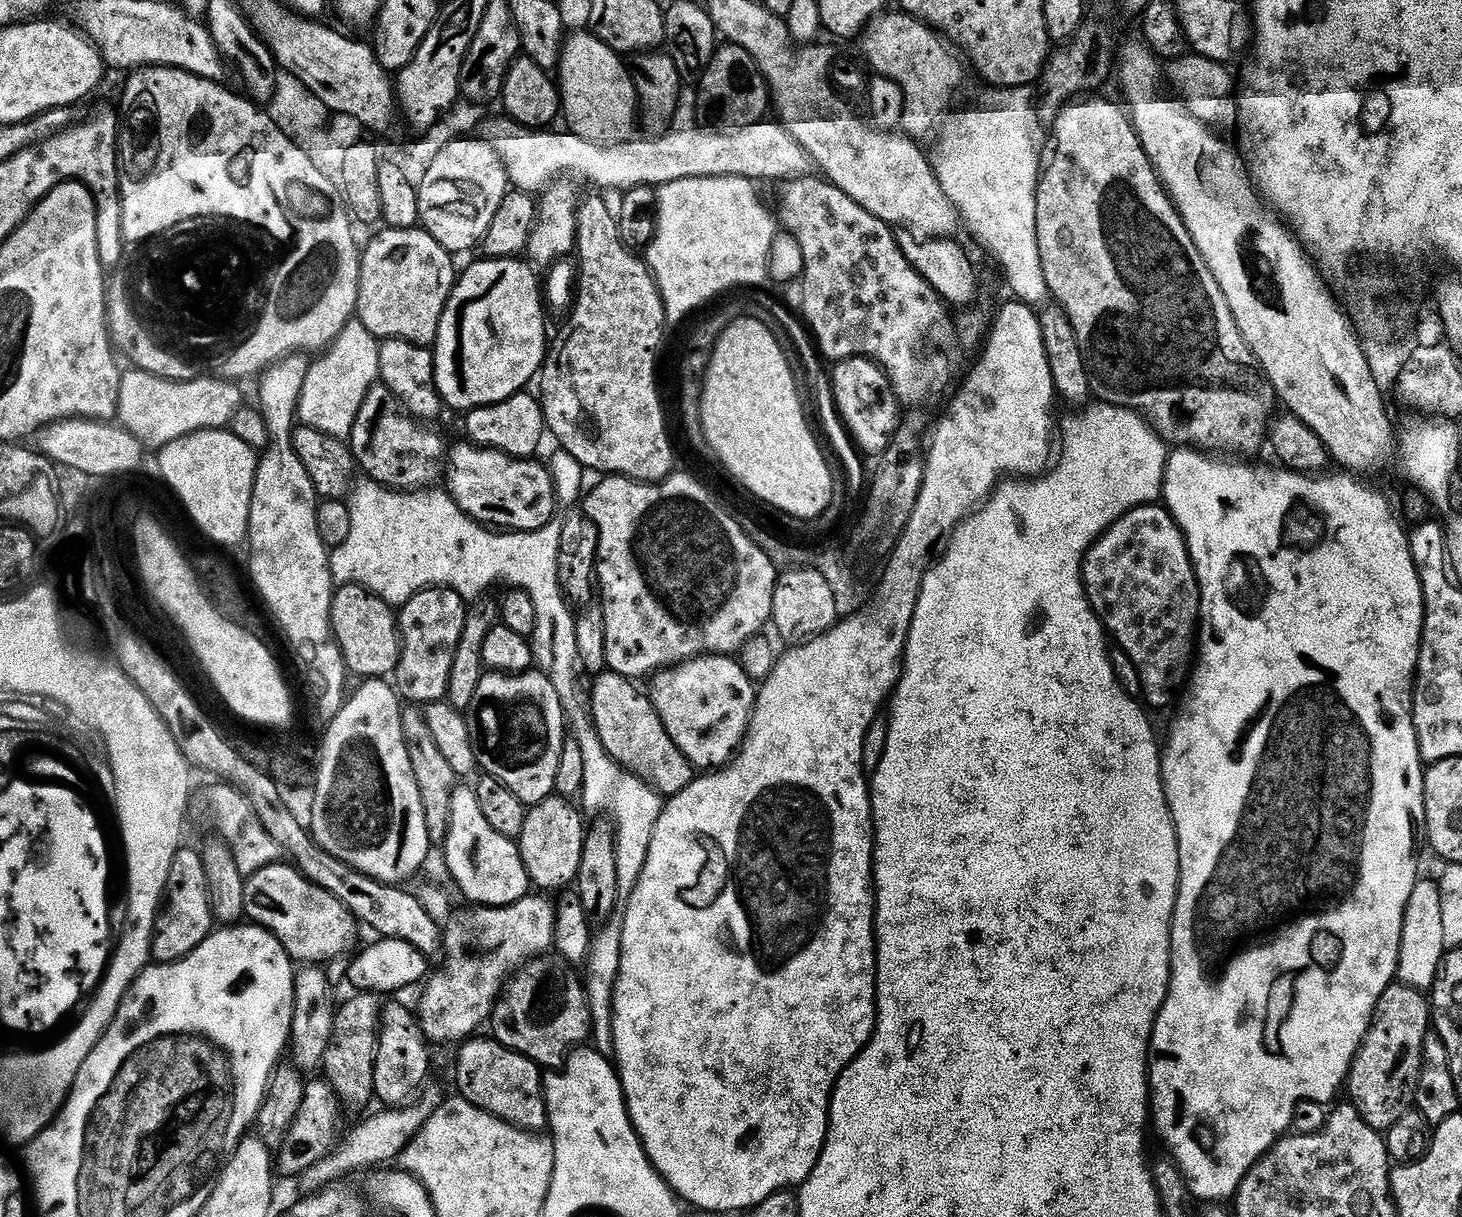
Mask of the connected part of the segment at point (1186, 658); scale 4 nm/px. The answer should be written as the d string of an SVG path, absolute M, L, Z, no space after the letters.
M1141 506L1130 508L1120 519L1109 524L1108 529L1092 541L1082 557L1078 575L1082 581L1088 604L1100 621L1103 631L1112 635L1120 647L1130 671L1136 675L1144 696L1160 708L1168 700L1172 687L1185 679L1194 656L1194 633L1200 615L1200 588L1196 585L1196 573L1188 558L1182 533L1163 507Z

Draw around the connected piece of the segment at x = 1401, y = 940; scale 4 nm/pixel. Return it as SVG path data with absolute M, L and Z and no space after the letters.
M1433 879L1420 880L1414 884L1407 893L1406 903L1402 909L1402 931L1398 936L1398 980L1407 987L1428 990L1436 981L1436 973L1446 952L1446 926L1442 922L1439 883Z

